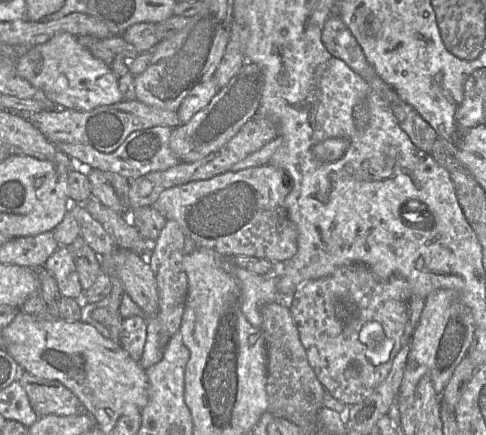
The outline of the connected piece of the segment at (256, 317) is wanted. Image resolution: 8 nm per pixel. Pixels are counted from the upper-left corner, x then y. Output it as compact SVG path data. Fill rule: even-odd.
M230 267L230 272L238 280L241 292L241 310L254 327L261 327L260 308L267 303L281 301L278 293L276 275L258 275L246 269Z

